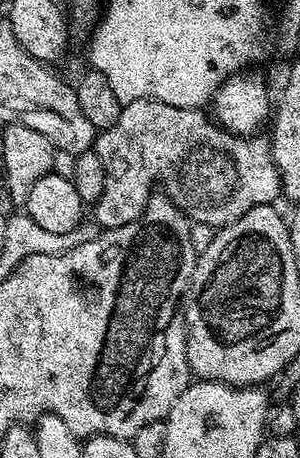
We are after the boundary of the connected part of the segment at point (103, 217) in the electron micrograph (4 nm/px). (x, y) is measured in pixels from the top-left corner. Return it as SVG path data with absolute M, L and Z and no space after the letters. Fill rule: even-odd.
M148 99L125 102L120 111L120 119L116 119L116 123L112 123L112 127L101 130L101 132L95 136L92 152L96 155L100 155L101 161L104 162L104 195L100 195L100 199L92 207L94 221L96 224L102 225L98 227L101 227L103 230L124 227L124 223L132 223L138 220L138 216L146 210L146 204L150 201L150 194L155 186L157 186L154 184L156 184L158 180L166 181L166 186L164 186L166 196L174 200L176 207L180 207L180 211L185 217L189 217L191 222L208 224L213 227L236 223L236 219L240 219L240 215L248 215L248 211L252 211L252 207L260 207L261 205L269 205L277 202L277 197L280 197L282 193L282 177L278 173L274 156L270 153L269 140L262 135L239 135L230 133L228 130L223 129L221 125L215 123L209 112L203 111L202 109L172 107L168 103L149 101Z

